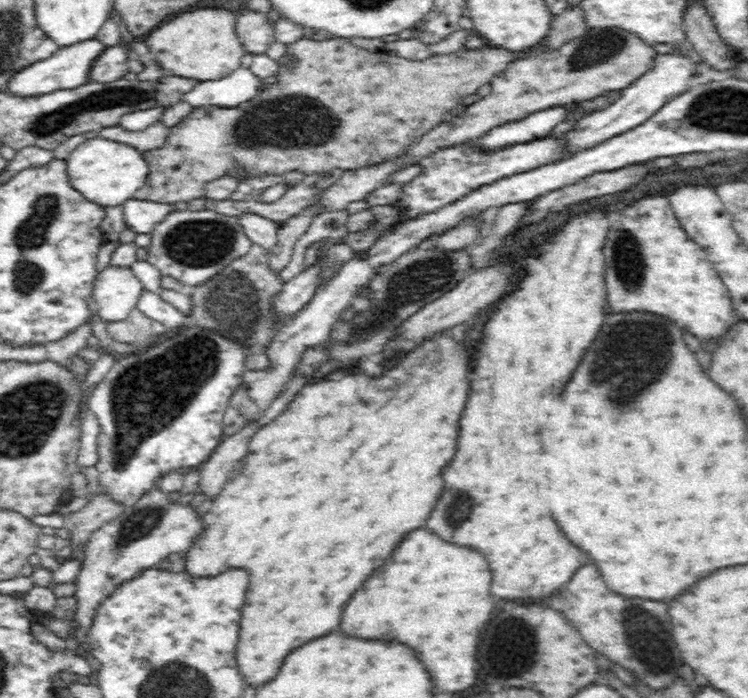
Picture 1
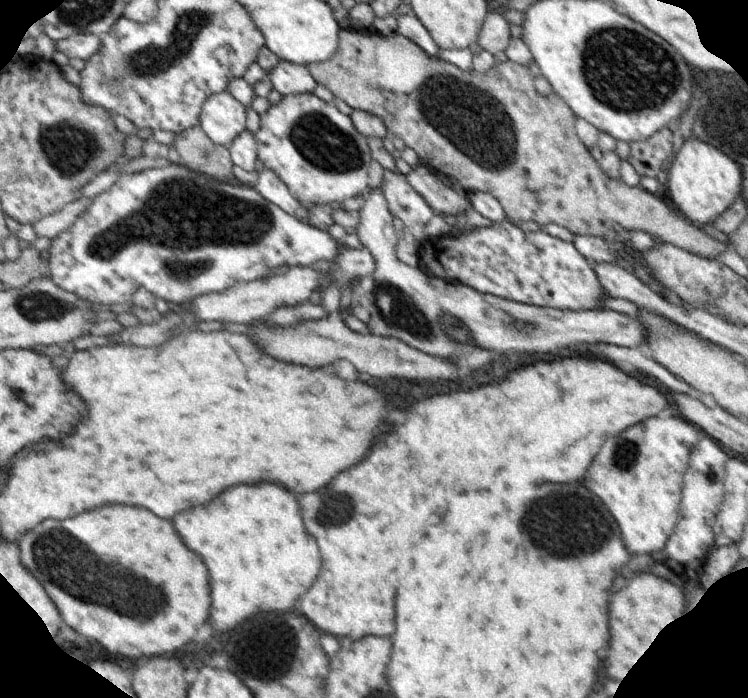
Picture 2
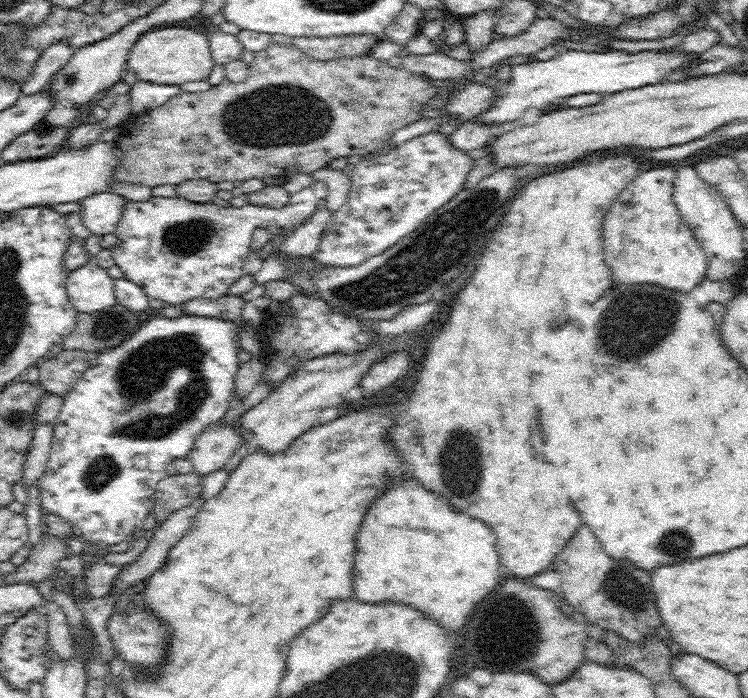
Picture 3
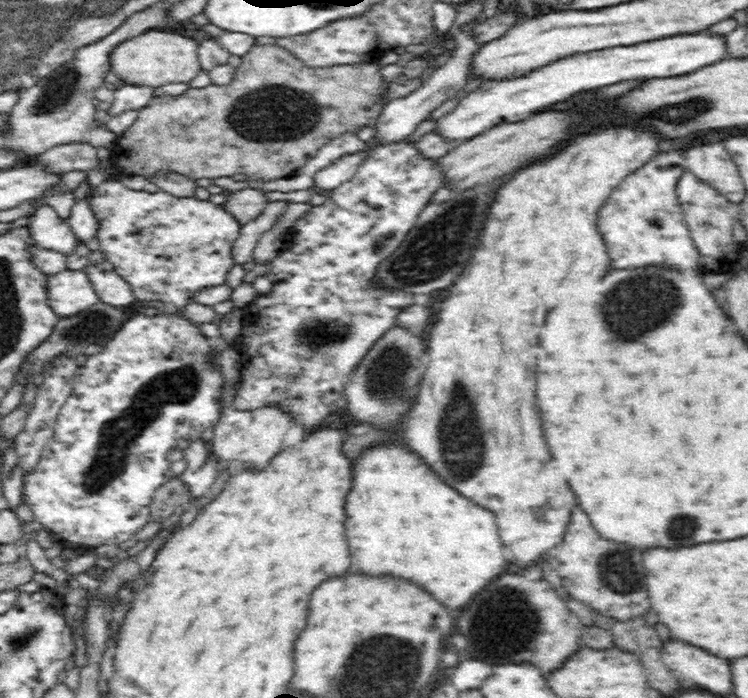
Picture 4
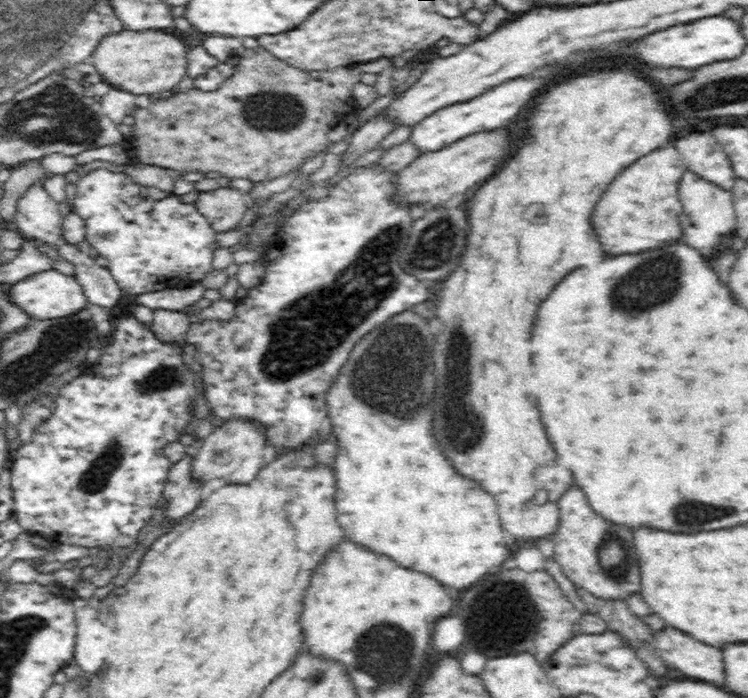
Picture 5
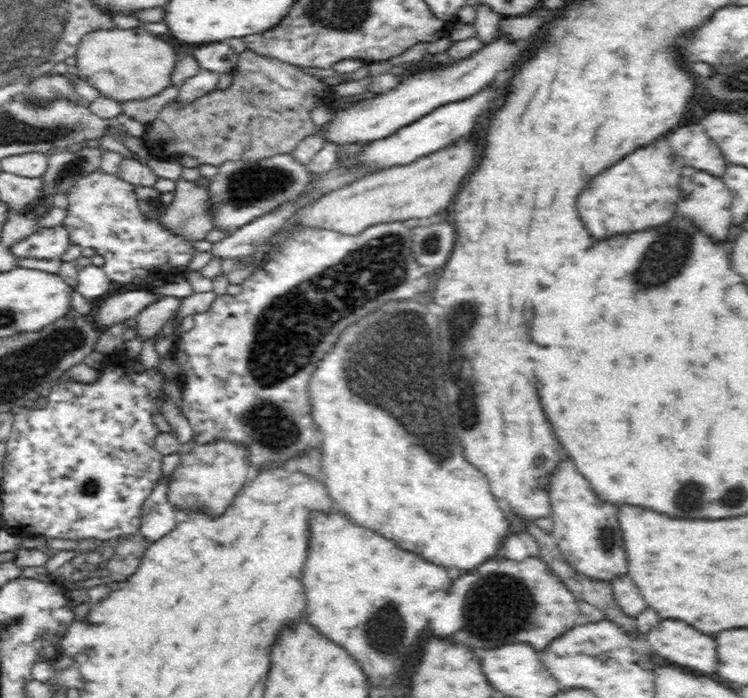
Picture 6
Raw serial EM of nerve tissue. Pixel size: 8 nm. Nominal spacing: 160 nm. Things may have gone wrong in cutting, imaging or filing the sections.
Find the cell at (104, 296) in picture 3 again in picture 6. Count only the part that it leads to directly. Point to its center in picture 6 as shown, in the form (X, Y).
(24, 300)

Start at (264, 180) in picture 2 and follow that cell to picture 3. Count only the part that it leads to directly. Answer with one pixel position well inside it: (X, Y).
(227, 308)

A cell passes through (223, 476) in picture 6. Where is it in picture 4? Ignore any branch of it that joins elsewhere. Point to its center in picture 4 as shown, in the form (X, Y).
(251, 439)

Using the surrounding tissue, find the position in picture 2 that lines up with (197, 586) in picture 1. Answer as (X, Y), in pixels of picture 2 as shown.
(82, 394)

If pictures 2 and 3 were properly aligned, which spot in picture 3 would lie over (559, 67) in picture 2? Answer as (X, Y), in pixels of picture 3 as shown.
(308, 18)

